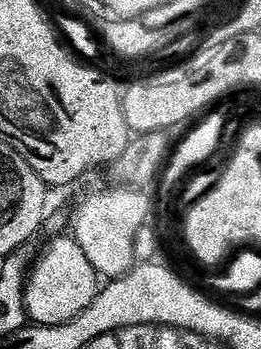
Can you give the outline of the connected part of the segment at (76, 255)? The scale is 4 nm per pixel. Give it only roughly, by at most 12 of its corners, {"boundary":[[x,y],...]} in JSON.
{"boundary":[[75,238],[35,259],[24,299],[38,326],[74,320],[102,289]]}

